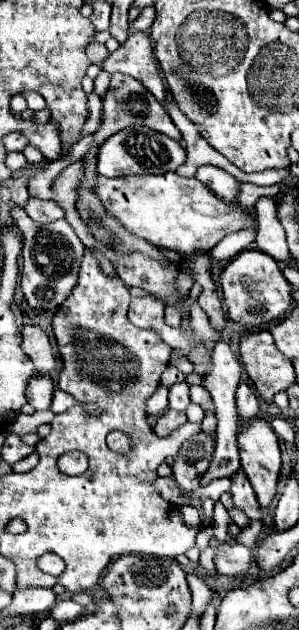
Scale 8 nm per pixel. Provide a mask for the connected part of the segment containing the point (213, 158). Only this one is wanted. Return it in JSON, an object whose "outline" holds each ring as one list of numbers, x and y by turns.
{"outline":[[168,93,168,97,166,97,166,101,168,101,166,111,168,111,168,115,172,117,174,125,180,129,182,139,184,139,184,143,186,143,186,155,188,155,186,161,184,161,184,165,180,165,180,167,176,169,176,173,178,173,178,175,184,175,184,177,194,177,194,175,196,175,196,169,198,169,200,165,210,163,210,165,222,167,224,171,228,171,230,175,234,175,238,181,244,181,246,173,240,171,240,169,236,169,236,167,232,167,232,163,228,163,228,159,224,159,224,155,220,155,214,147,210,147,210,145,202,139,198,127,174,105,174,99,172,99,170,93]]}

